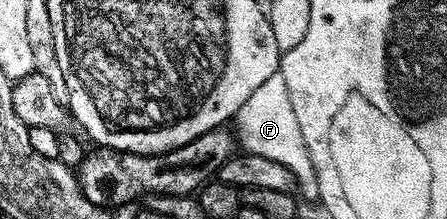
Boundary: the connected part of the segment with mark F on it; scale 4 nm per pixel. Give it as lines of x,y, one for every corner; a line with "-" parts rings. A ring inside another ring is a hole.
280,71
266,77
264,83
245,100
240,111
235,113
235,123
234,133
243,152
259,154
288,166
299,182
300,195
306,199
319,198
319,181
316,179
315,167
308,155
300,123
297,122
296,113
292,108
287,83

